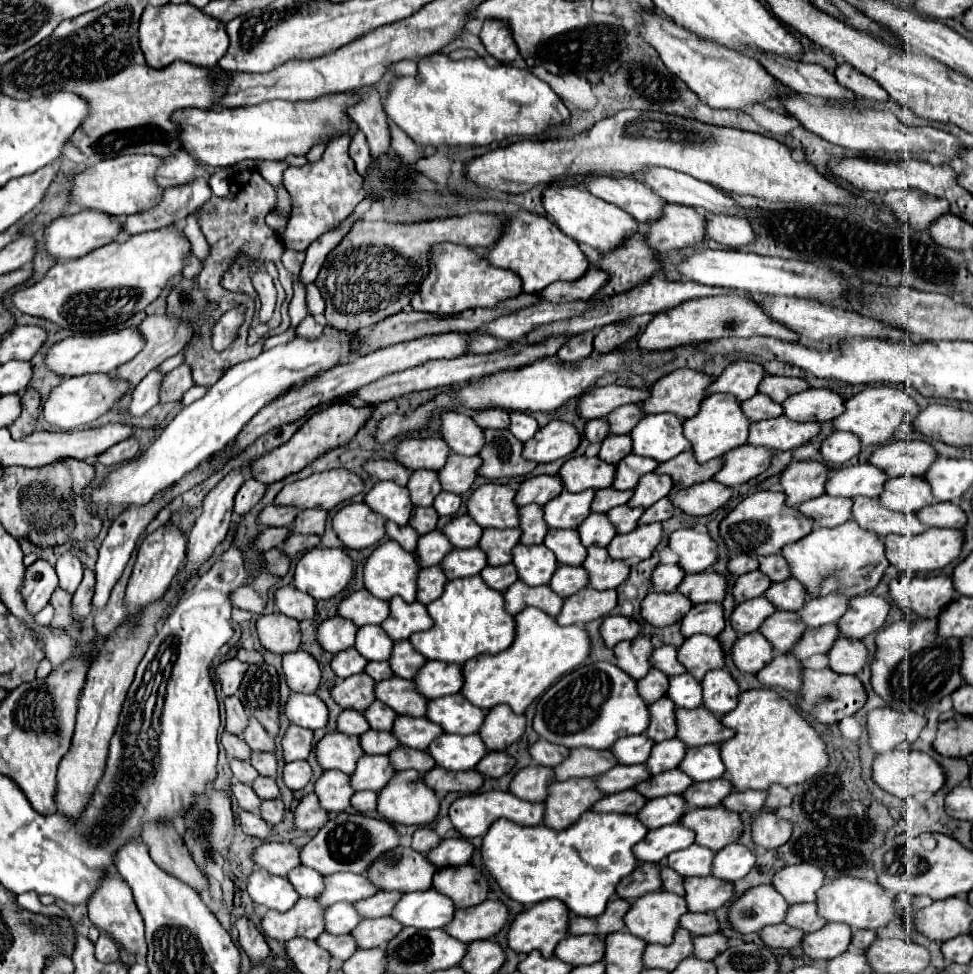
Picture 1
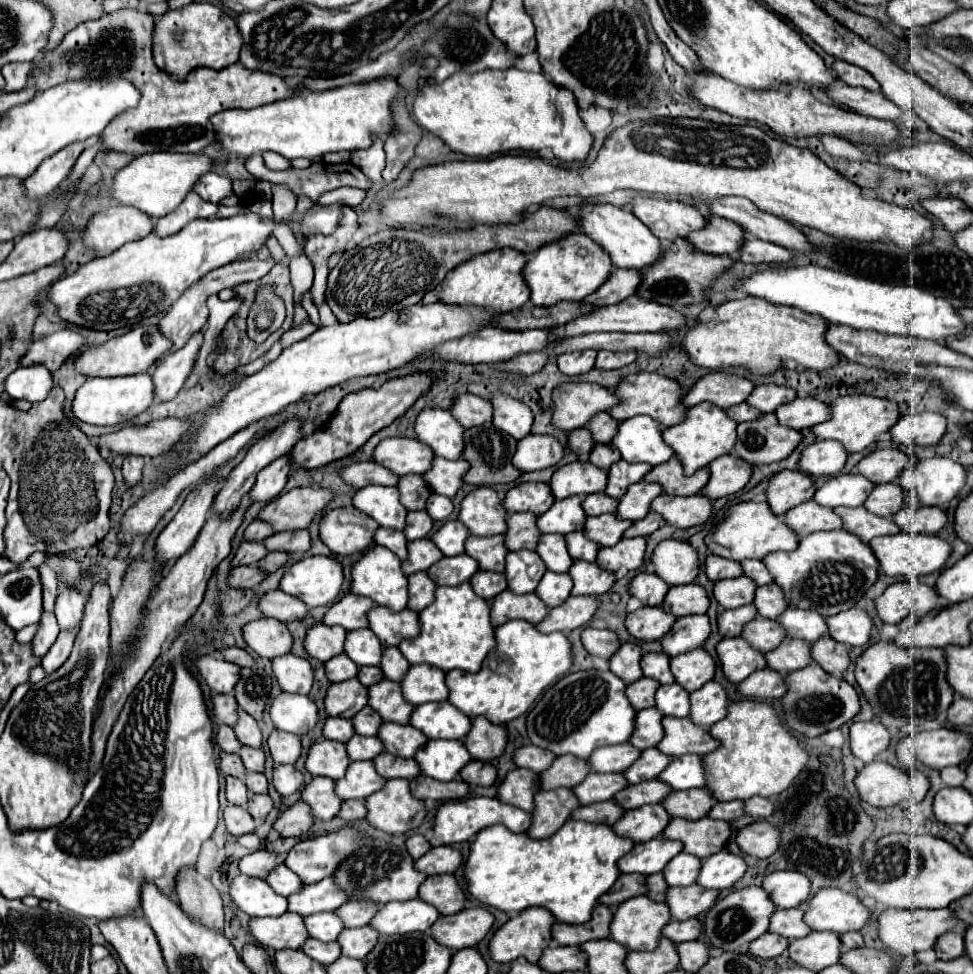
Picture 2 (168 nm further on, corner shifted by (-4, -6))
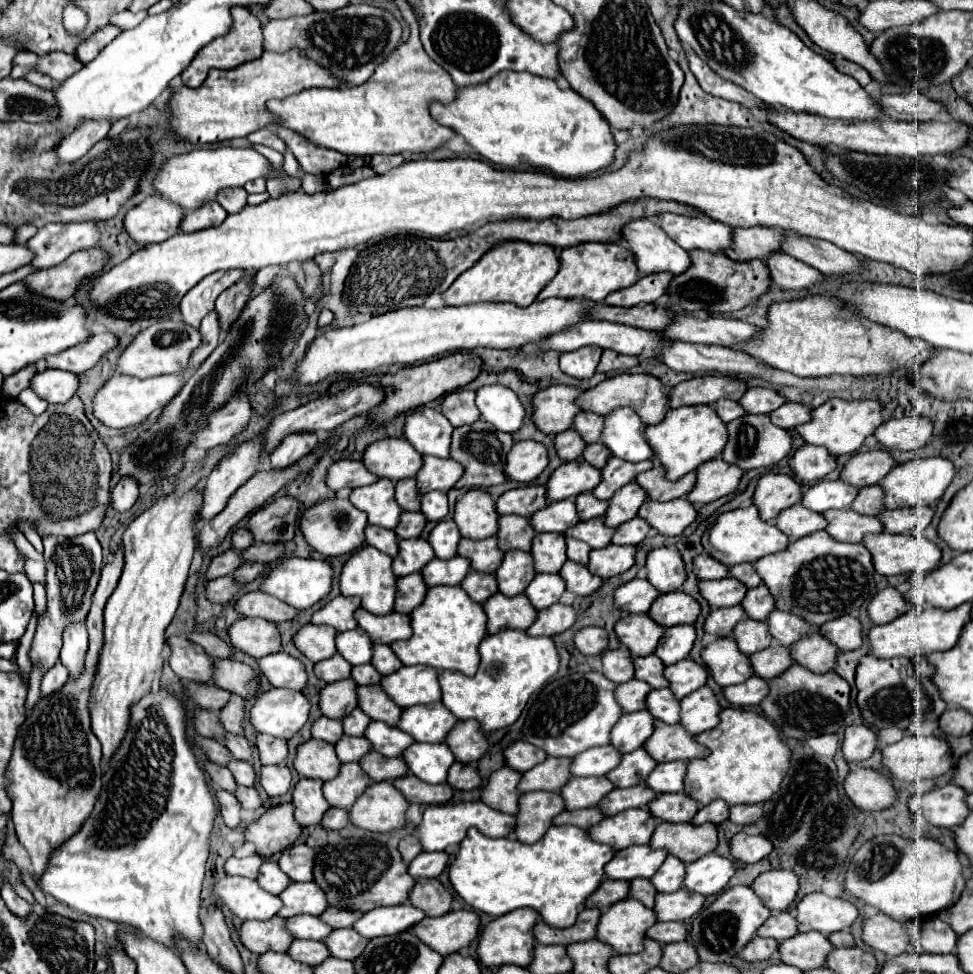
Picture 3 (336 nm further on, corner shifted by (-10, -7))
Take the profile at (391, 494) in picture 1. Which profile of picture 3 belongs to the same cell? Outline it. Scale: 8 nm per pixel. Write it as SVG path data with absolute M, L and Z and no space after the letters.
M378 479L372 485L356 487L350 495L354 507L368 515L368 523L384 529L394 529L400 521L402 509L394 499L394 483L388 479Z

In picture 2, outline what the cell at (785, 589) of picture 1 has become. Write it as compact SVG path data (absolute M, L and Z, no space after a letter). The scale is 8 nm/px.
M766 584L766 586L758 586L754 592L754 602L752 602L758 610L760 616L776 620L778 614L782 614L782 608L786 610L788 604L784 600L782 590L778 590L778 586L774 584Z

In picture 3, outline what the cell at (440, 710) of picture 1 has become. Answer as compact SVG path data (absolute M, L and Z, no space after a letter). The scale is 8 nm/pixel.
M438 701L430 705L414 705L404 709L398 727L406 733L410 733L416 741L428 741L428 743L440 743L446 741L448 731L456 727L458 719Z

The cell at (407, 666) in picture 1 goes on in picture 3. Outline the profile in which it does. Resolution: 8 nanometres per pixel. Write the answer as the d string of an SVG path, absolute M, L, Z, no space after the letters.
M374 645L374 657L372 657L372 665L382 673L382 675L392 675L396 673L402 663L396 657L396 653L392 651L390 645Z

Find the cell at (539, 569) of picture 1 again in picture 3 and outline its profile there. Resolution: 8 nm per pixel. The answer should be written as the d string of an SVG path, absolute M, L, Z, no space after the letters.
M508 551L496 571L500 593L514 597L526 591L528 583L536 577L532 555L524 551Z

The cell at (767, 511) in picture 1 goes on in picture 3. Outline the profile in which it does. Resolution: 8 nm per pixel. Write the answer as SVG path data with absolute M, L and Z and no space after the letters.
M750 505L744 509L734 509L734 511L722 513L716 519L716 525L710 531L708 553L724 565L738 565L738 563L754 563L760 557L780 553L780 551L788 549L788 545L790 545L788 537L774 523L762 521L758 509L754 505Z

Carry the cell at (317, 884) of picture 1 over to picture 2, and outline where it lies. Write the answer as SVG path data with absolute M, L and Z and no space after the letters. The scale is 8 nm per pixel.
M284 864L276 866L274 870L270 870L266 882L270 884L270 888L280 894L280 896L290 896L294 894L294 890L298 890L298 886L302 886L296 878L296 874L292 870L286 870Z

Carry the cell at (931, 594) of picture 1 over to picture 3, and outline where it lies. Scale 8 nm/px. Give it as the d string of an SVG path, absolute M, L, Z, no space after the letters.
M888 587L878 591L876 597L870 601L868 615L874 625L884 625L904 615L908 609L910 609L910 603L904 599L904 595L898 589Z

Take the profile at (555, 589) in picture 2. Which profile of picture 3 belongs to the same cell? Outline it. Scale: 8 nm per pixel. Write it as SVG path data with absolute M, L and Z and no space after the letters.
M540 573L528 585L526 595L532 601L532 605L540 611L540 609L546 609L546 607L558 603L564 591L566 591L566 587L564 587L564 579L560 579L560 575Z

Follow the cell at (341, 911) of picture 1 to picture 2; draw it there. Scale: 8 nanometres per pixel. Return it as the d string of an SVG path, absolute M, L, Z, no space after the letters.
M334 912L310 914L304 918L304 926L308 934L320 942L334 942L342 932L342 920Z

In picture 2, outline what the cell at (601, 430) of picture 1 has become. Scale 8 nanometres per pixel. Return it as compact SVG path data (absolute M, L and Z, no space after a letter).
M578 428L568 434L568 450L574 452L576 456L588 454L592 446L594 446L594 440L590 438L590 432L586 428Z

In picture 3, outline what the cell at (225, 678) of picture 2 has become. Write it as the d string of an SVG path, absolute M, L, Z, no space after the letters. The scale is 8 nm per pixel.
M170 637L168 645L172 649L170 667L184 681L212 683L212 663L214 659L206 651L186 637Z

